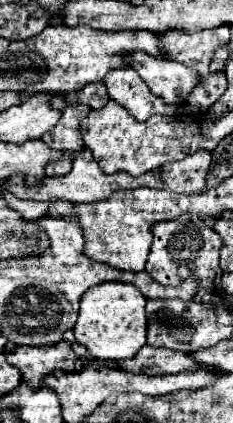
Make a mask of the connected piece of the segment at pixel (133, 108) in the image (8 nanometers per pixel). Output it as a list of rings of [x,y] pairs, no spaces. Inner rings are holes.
[[[121,68],[121,70],[111,70],[103,78],[109,98],[113,98],[117,104],[121,104],[133,118],[137,120],[147,120],[153,114],[163,114],[163,116],[173,116],[175,114],[175,104],[169,106],[161,102],[151,90],[145,86],[145,82],[139,78],[139,74],[133,68]]]

